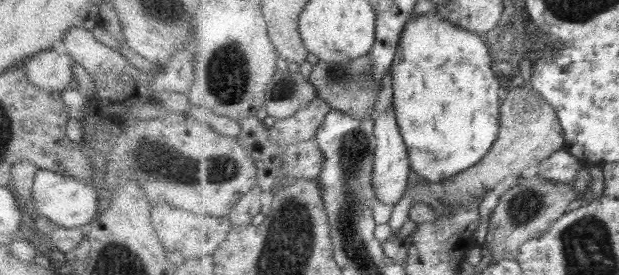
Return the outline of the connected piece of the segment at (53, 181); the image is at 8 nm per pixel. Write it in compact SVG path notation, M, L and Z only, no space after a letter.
M37 169L33 177L29 206L34 216L42 216L46 220L65 228L78 228L98 217L97 194L97 185L86 184L82 180L64 176L58 172Z

